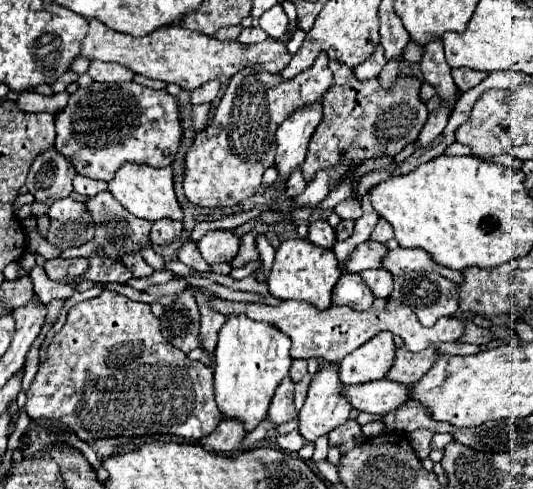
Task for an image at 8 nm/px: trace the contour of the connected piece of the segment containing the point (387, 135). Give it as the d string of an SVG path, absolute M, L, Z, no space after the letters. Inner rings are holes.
M330 61L328 67L334 73L334 83L324 93L324 119L316 127L308 145L306 161L302 163L302 175L306 181L312 179L318 169L340 163L340 159L358 163L362 159L400 153L408 143L416 141L428 119L426 103L420 99L422 83L416 77L400 75L390 89L382 89L378 77L360 81L354 75L354 69L340 61Z

